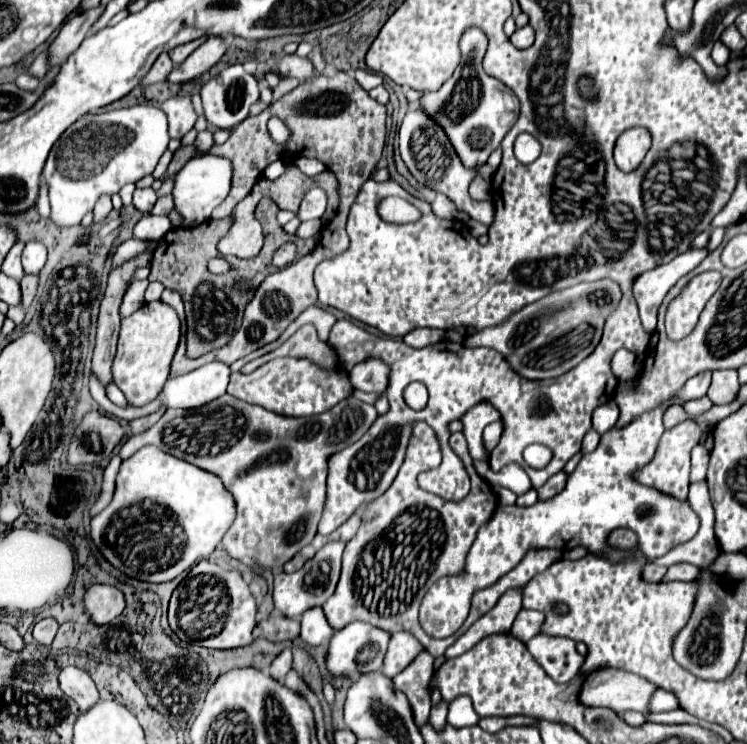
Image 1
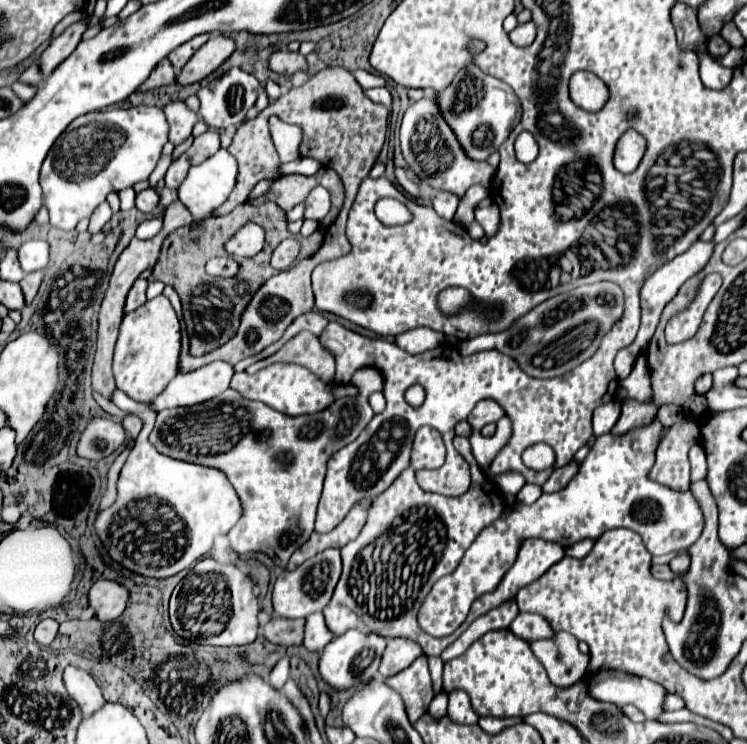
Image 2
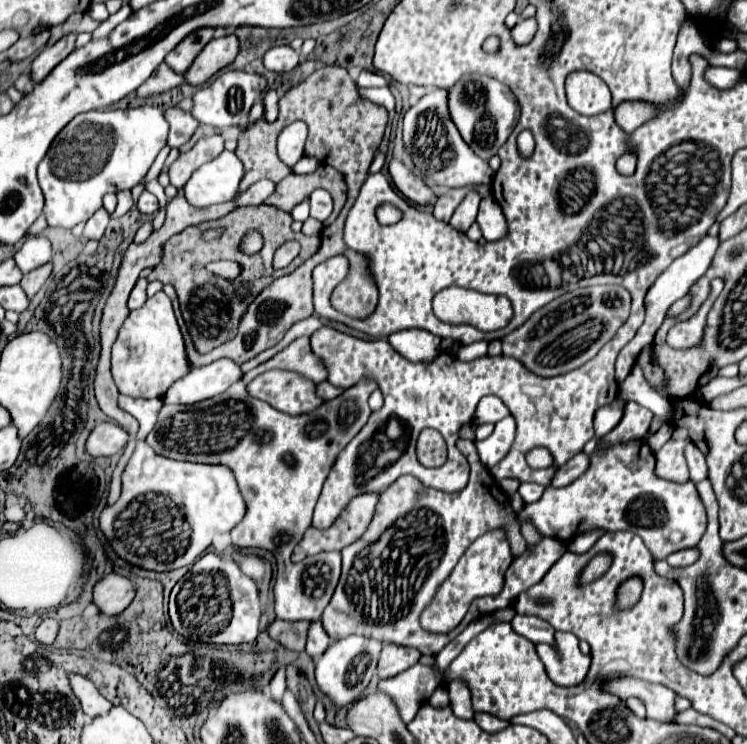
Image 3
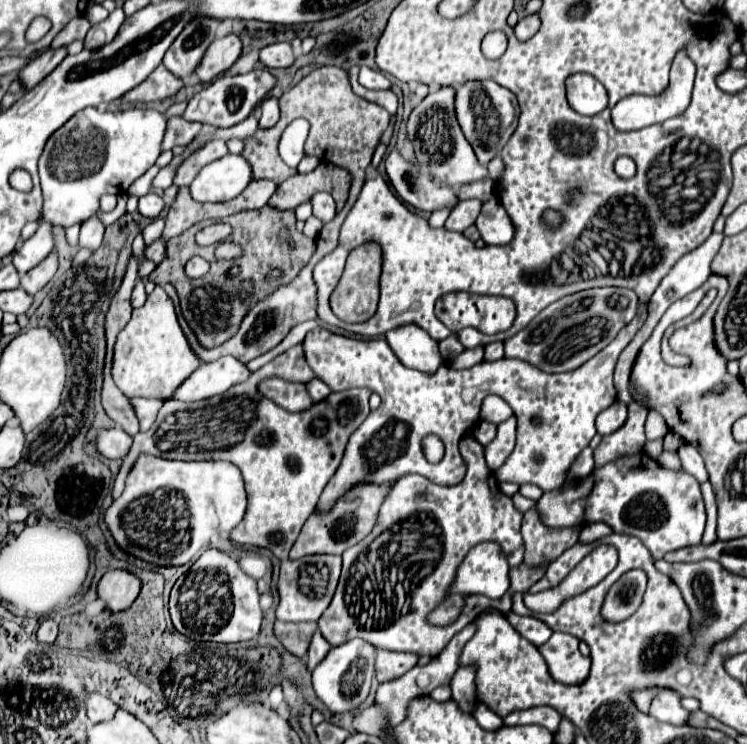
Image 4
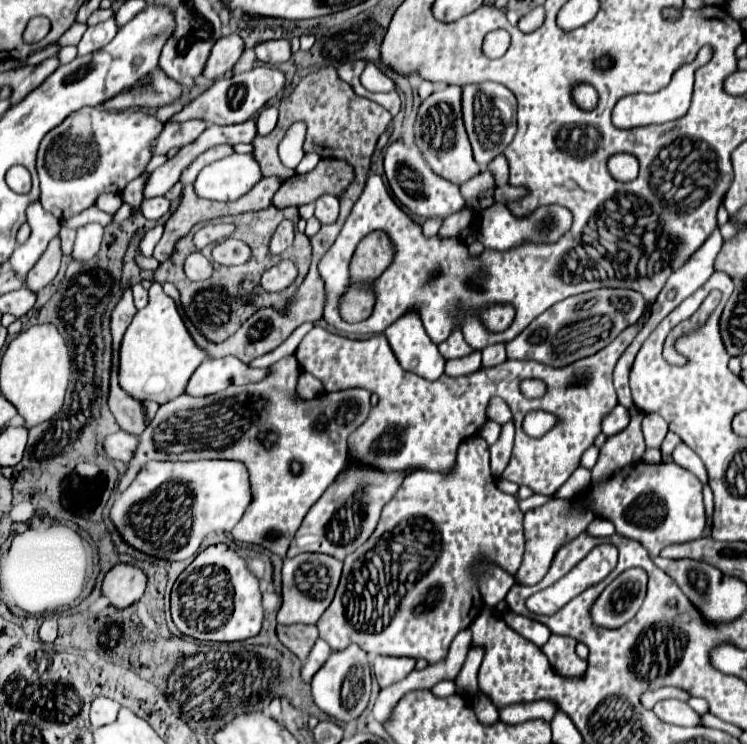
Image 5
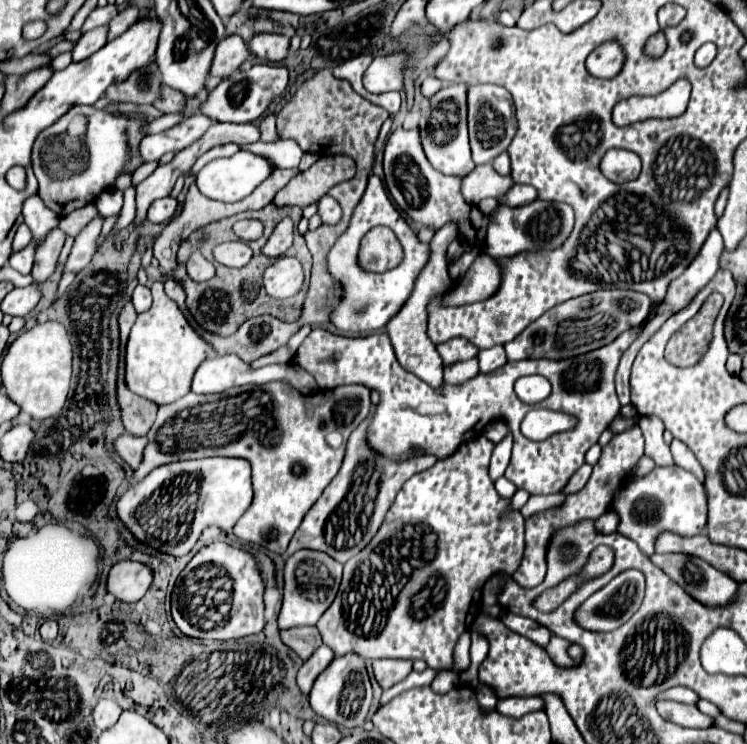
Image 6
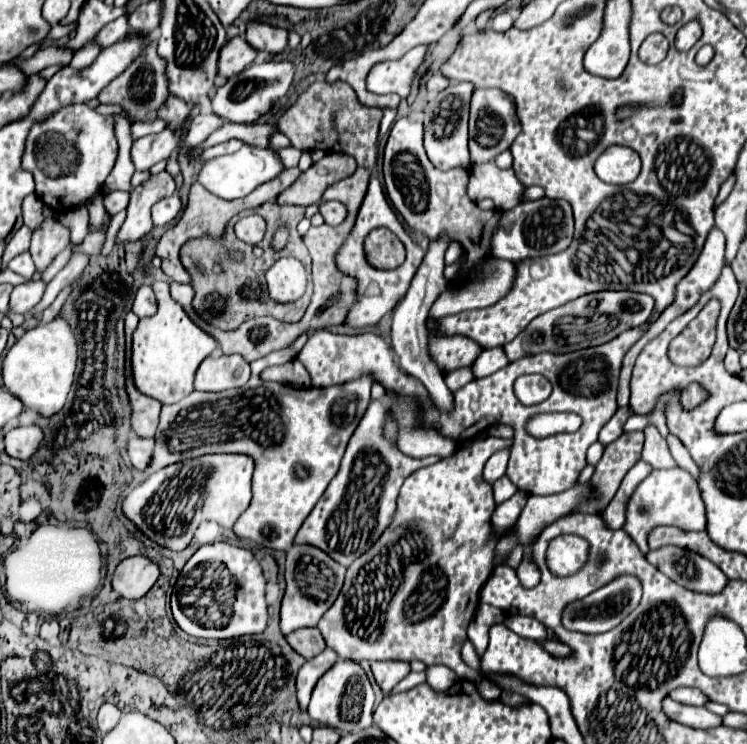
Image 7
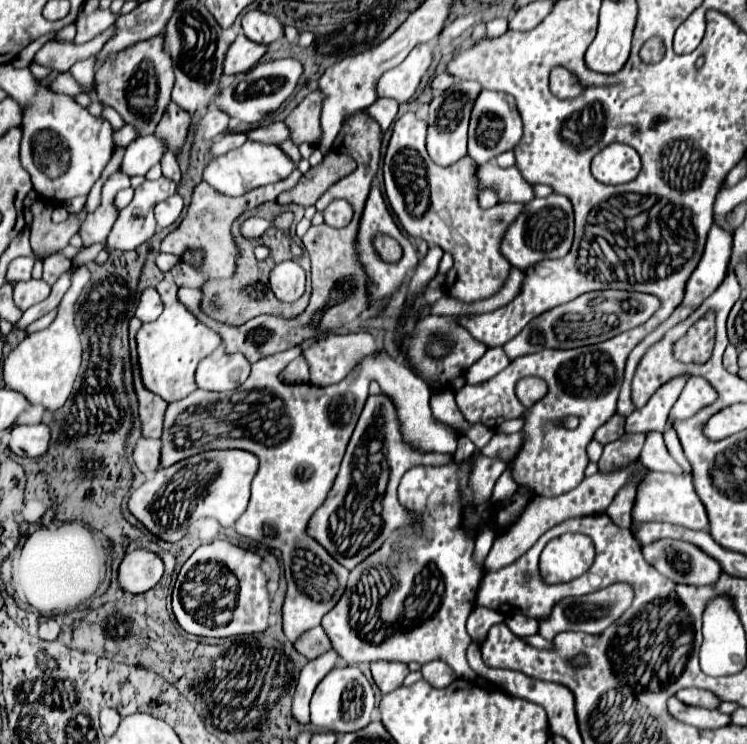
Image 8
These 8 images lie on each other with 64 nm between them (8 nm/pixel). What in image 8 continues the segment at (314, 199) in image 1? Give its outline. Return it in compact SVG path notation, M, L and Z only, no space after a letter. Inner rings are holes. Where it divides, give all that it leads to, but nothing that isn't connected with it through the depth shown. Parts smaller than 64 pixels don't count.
M334 200L328 204L328 208L322 214L328 226L344 228L352 220L352 206L346 200Z

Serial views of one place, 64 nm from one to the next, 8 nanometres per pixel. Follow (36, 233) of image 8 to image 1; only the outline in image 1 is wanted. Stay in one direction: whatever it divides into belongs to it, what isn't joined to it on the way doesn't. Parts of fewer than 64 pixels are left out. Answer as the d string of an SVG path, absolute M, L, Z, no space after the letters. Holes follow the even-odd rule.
M26 274L26 276L22 278L20 286L22 286L22 306L28 308L28 306L32 304L32 300L34 300L34 296L36 296L38 276L34 276L34 274Z

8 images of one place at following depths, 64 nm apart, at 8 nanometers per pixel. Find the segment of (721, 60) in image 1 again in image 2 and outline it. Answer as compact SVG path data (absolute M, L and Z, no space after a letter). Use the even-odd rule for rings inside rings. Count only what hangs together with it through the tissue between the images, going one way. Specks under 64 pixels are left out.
M716 34L716 36L712 36L710 42L708 42L708 50L710 50L710 54L714 54L714 56L722 56L722 54L726 54L726 52L730 50L730 46L728 46L728 42L726 42L720 34Z

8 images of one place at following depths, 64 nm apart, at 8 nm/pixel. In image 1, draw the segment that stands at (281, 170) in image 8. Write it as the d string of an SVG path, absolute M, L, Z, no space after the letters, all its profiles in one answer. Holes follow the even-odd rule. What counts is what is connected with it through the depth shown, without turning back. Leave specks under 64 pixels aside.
M206 154L202 158L190 160L176 176L174 184L174 202L180 214L184 216L182 226L192 226L192 224L202 224L210 220L212 210L224 202L232 186L232 162L226 156L218 154Z

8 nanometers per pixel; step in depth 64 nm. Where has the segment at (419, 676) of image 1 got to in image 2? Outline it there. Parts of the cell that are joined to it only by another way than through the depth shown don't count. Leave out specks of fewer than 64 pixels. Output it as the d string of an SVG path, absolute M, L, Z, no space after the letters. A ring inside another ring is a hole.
M420 656L406 670L398 672L396 676L386 678L384 682L402 696L408 720L412 720L412 722L416 722L428 710L428 704L434 698L426 656Z

